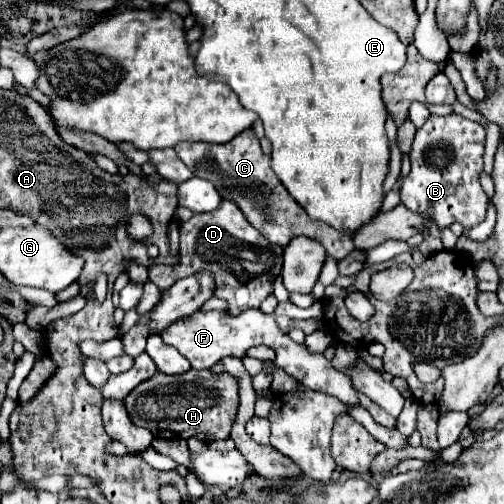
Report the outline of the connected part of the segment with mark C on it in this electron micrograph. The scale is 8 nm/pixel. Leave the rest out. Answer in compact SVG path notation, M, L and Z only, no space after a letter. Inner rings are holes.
M245 129L235 139L223 145L213 143L177 143L175 145L177 157L193 171L195 177L207 179L213 185L217 185L217 191L223 199L235 201L235 205L241 209L245 219L271 243L275 245L289 245L293 237L309 237L319 241L327 255L335 259L343 259L353 251L353 237L349 233L341 233L331 229L325 223L309 219L309 215L297 205L297 201L287 193L283 183L277 179L275 171L271 169L271 157L261 151L259 139L255 137L253 129ZM257 201L263 201L263 205L257 205Z

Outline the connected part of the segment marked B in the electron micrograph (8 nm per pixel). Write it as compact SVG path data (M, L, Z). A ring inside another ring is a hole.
M457 113L447 117L431 115L425 125L417 129L411 145L411 173L405 177L401 187L403 205L409 211L435 221L439 227L449 227L455 221L459 221L465 229L479 225L489 203L489 197L479 183L479 175L483 171L483 149L485 129L479 123ZM471 159L473 167L469 167Z

